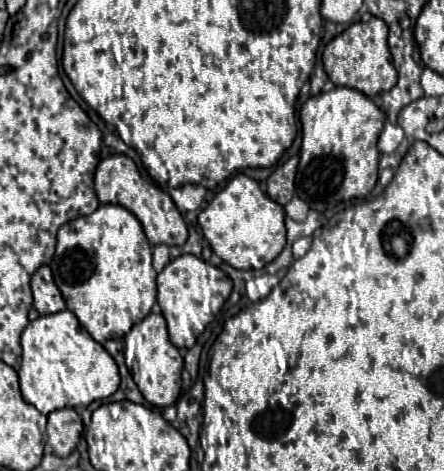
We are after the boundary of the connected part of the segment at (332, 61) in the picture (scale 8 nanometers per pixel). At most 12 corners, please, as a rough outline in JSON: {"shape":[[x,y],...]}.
{"shape":[[383,20],[335,36],[323,64],[335,86],[369,98],[397,84]]}

